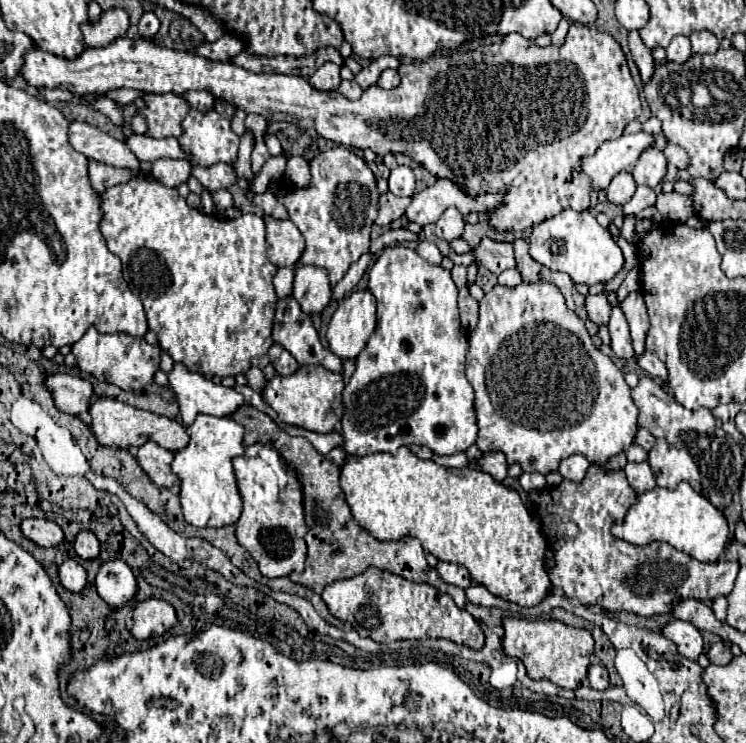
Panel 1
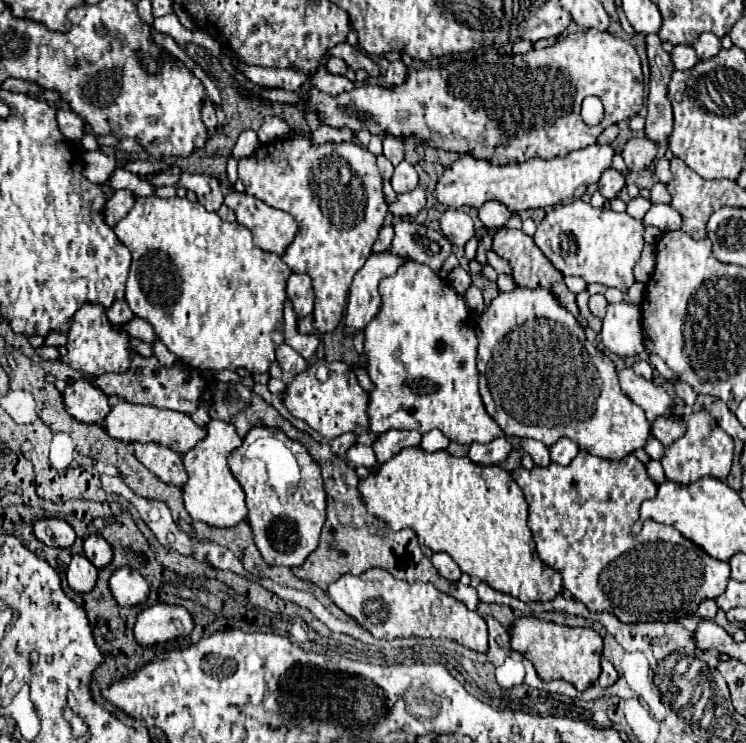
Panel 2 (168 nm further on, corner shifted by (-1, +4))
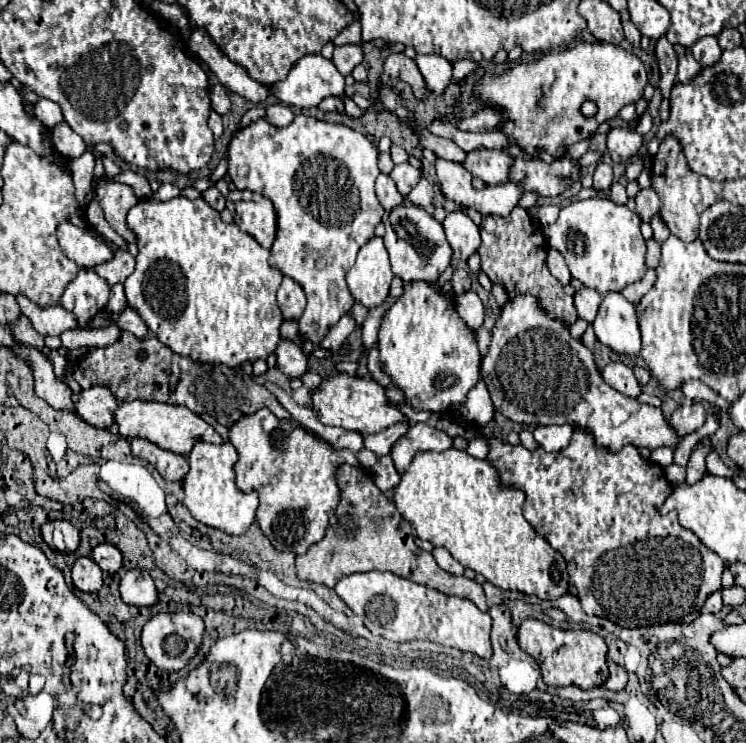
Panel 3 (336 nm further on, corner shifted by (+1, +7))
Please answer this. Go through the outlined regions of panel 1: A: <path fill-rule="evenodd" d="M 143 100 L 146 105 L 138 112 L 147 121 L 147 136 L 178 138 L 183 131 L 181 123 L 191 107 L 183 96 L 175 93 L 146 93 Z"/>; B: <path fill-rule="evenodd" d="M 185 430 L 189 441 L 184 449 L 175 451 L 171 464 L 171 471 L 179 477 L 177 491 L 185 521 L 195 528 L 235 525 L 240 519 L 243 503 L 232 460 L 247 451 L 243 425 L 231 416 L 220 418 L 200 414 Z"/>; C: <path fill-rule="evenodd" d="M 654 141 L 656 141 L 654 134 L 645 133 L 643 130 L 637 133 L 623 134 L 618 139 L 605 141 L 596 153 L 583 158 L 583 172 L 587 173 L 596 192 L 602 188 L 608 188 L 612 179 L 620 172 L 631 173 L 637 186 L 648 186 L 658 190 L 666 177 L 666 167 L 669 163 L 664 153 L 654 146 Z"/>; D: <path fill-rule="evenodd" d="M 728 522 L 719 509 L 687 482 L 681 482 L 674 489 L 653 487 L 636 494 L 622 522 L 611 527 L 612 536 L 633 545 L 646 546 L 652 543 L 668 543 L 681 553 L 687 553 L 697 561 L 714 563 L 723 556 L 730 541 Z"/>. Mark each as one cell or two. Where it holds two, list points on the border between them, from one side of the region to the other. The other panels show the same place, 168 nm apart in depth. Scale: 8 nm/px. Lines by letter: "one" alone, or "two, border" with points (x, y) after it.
A: one
B: one
C: two, border (653, 146), (648, 147), (639, 156), (631, 173)
D: one

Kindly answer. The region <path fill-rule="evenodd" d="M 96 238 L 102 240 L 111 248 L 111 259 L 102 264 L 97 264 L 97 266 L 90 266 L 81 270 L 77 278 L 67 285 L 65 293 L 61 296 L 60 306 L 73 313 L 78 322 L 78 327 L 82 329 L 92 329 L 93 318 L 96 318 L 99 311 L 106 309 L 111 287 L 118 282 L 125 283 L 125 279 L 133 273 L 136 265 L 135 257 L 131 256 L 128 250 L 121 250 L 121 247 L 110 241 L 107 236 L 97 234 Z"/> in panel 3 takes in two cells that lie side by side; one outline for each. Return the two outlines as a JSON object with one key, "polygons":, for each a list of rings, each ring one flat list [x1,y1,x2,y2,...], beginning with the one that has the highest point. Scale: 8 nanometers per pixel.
{"polygons":[[[97,234,96,238,102,240,111,248,112,257,107,262,97,264,97,266,90,266,85,268,85,270,97,274,100,278,104,278,110,287,118,282,125,283,125,279,135,270,135,257,131,256,128,250,121,250,121,247,117,246,113,241,110,241,107,236]],[[81,270,61,296,61,307,73,313,82,329,92,329,92,320,99,311,106,309,111,287,97,274]]]}

